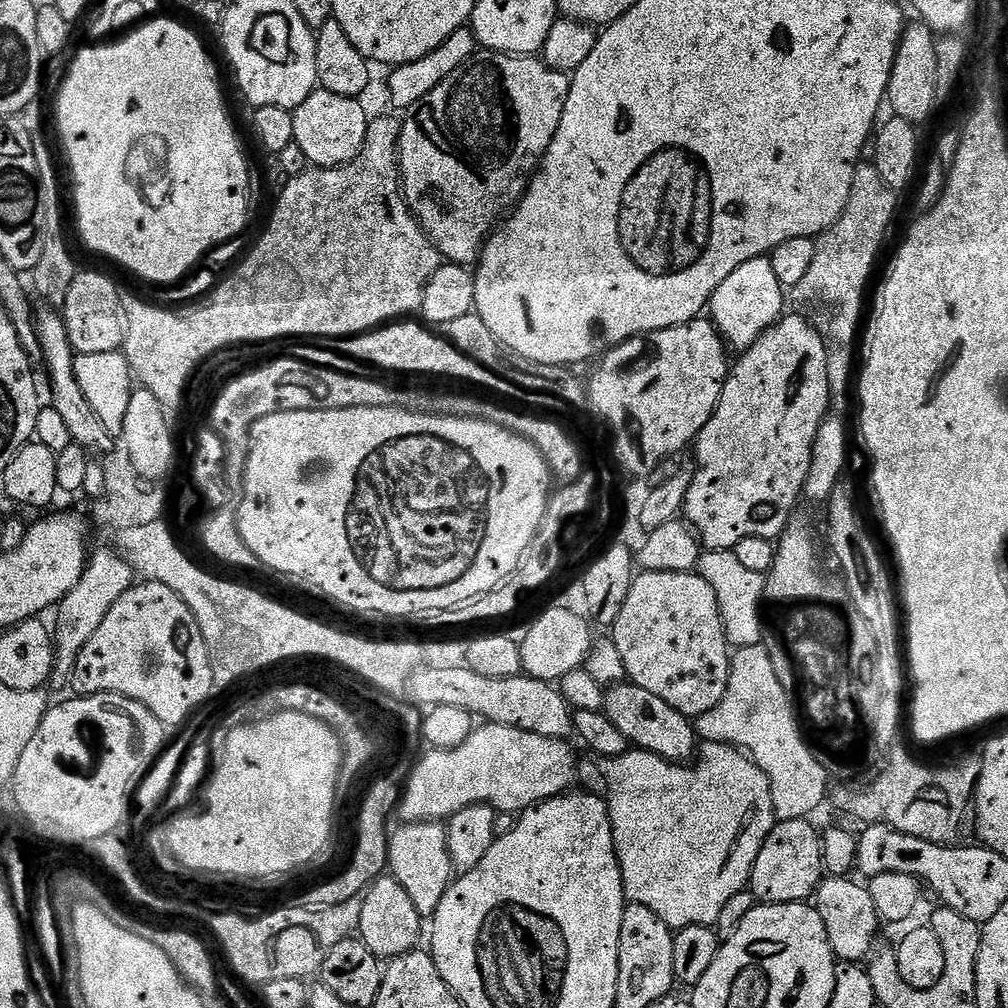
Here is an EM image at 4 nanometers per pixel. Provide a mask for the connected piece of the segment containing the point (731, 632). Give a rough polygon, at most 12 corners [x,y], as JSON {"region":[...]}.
{"region":[[733,549],[701,553],[729,647],[763,643],[767,575]]}

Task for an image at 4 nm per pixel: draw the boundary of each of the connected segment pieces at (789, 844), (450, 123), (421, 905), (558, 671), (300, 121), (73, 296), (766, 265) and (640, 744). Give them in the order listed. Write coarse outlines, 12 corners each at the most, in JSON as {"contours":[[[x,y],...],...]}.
{"contours":[[[811,819],[772,827],[750,891],[799,904],[825,879]],[[488,52],[407,109],[400,187],[472,266],[562,122],[569,73]],[[436,822],[391,833],[392,879],[430,918],[454,879]],[[548,608],[519,641],[523,671],[559,682],[594,643],[585,617]],[[317,90],[293,112],[309,165],[341,168],[362,150],[370,112]],[[77,271],[62,309],[76,356],[123,349],[121,289]],[[768,256],[714,290],[710,319],[742,354],[785,315]],[[631,682],[602,711],[629,745],[673,762],[697,755],[693,721]]]}

